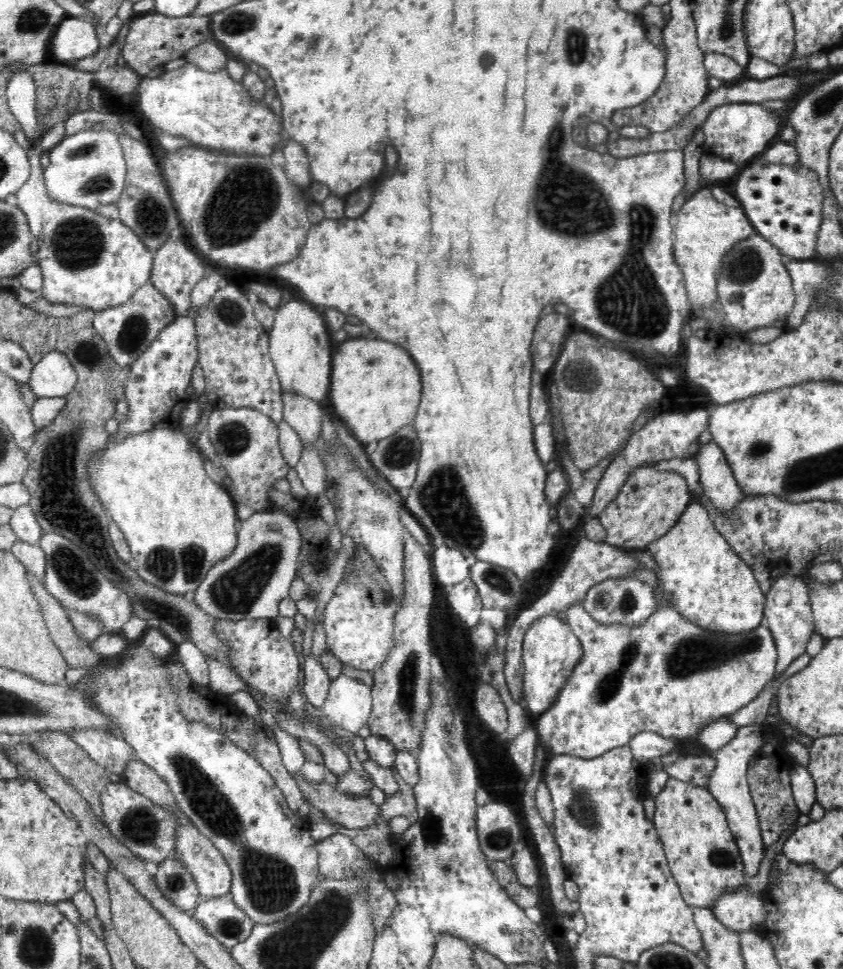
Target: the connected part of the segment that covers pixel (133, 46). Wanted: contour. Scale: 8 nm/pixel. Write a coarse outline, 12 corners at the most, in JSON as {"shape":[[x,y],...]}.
{"shape":[[211,15],[130,21],[121,53],[146,76],[213,40]]}

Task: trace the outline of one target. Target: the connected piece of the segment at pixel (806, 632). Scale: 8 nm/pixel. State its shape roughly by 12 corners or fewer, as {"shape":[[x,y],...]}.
{"shape":[[782,575],[765,594],[764,621],[780,678],[815,632],[809,590]]}

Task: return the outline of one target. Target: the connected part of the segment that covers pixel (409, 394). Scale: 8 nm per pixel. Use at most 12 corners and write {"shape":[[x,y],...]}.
{"shape":[[347,338],[331,411],[372,446],[413,422],[422,383],[402,346]]}

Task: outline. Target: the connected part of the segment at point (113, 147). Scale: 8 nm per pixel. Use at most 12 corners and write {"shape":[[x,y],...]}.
{"shape":[[86,129],[48,150],[54,202],[95,210],[120,200],[118,135]]}

